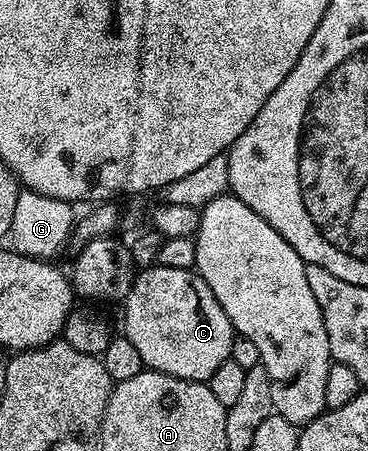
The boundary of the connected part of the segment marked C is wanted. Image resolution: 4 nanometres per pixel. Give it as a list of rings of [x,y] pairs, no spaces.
[[[153,264],[137,272],[136,282],[130,287],[127,297],[122,302],[124,308],[123,336],[134,343],[138,355],[142,355],[145,370],[154,373],[174,375],[187,381],[207,382],[222,363],[232,356],[232,338],[234,330],[226,311],[222,311],[222,303],[214,299],[214,291],[206,287],[199,273],[178,267],[162,267]]]

